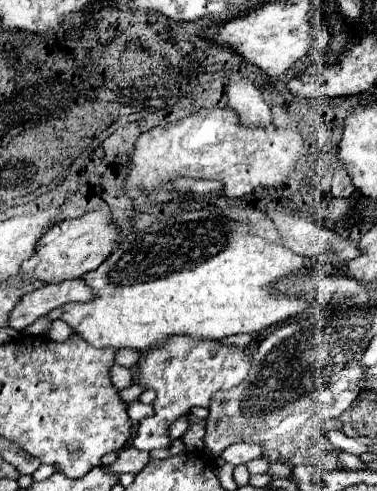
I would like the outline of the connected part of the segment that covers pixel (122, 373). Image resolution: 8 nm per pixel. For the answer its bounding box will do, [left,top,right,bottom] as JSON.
[112,365,132,389]

